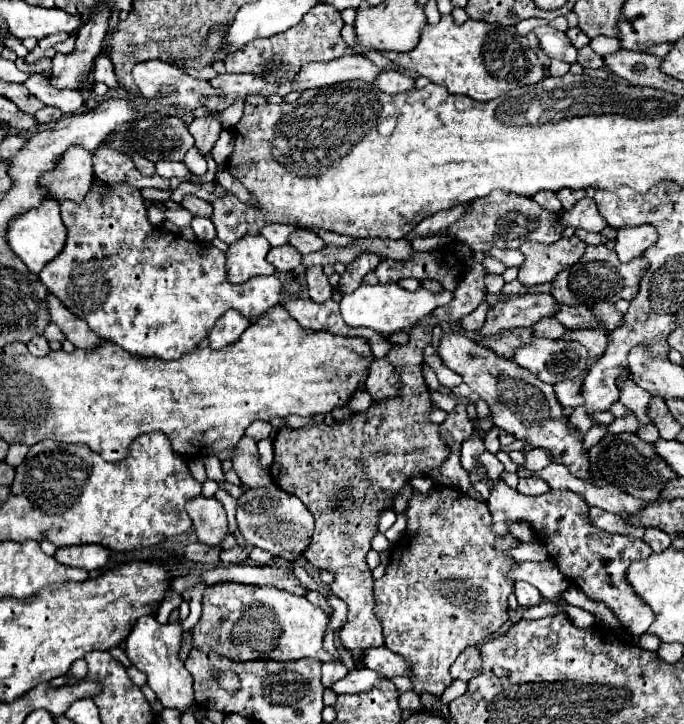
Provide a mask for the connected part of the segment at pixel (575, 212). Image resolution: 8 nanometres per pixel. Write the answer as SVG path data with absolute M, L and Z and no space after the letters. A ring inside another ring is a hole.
M583 198L579 200L571 210L565 210L557 216L559 224L563 226L573 226L573 228L583 228L587 232L601 232L607 224L601 218L597 206L593 200Z

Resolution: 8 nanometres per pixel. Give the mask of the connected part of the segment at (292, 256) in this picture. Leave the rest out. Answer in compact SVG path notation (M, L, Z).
M285 244L285 246L279 246L279 248L271 248L269 254L267 254L267 260L277 270L289 272L289 270L295 270L301 264L301 254L291 244Z

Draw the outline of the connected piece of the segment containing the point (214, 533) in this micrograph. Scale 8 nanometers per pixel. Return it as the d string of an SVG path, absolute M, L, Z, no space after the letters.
M197 496L187 502L185 510L193 520L199 542L207 546L219 546L223 542L227 534L227 516L219 500Z

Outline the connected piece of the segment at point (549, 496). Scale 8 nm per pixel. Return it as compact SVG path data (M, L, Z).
M495 480L487 506L493 516L491 528L497 536L509 534L509 528L513 524L529 524L535 530L537 538L545 544L549 558L555 562L559 572L563 572L563 576L573 582L573 586L583 590L587 598L607 604L607 608L615 614L615 618L627 632L637 636L647 632L655 616L651 608L647 608L647 604L643 604L643 600L635 596L633 588L629 588L625 572L633 560L647 558L653 552L649 544L639 538L607 534L595 528L587 518L589 506L585 504L583 496L571 490L549 490L541 496L523 496L517 490L509 488L503 480Z

